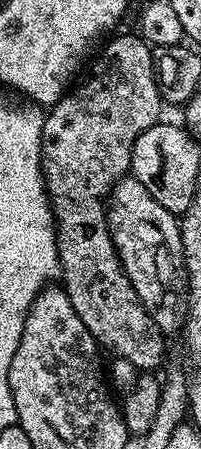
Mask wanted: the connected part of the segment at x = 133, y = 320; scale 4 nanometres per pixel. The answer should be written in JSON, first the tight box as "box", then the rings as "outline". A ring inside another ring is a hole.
{"box":[42,34,166,373],"outline":[[[141,34],[134,35],[118,35],[110,44],[101,48],[102,56],[94,63],[94,68],[90,71],[86,83],[90,86],[90,119],[82,111],[58,111],[60,109],[51,110],[42,120],[42,181],[46,185],[46,197],[50,201],[50,207],[54,211],[54,226],[58,229],[58,265],[60,268],[60,283],[64,288],[68,301],[72,301],[72,309],[76,309],[76,317],[80,317],[80,321],[84,321],[84,325],[88,329],[88,333],[92,333],[92,337],[98,342],[99,348],[115,351],[113,354],[119,359],[126,359],[128,362],[144,373],[154,373],[159,369],[158,366],[166,359],[166,339],[164,332],[150,322],[150,315],[144,309],[144,305],[140,301],[140,297],[136,297],[136,289],[132,289],[132,281],[128,281],[128,277],[122,268],[122,262],[118,256],[118,251],[114,248],[114,242],[110,236],[108,229],[108,221],[106,220],[106,208],[110,198],[110,192],[121,179],[127,178],[130,171],[130,162],[132,161],[132,149],[136,137],[140,137],[140,133],[144,133],[144,129],[148,129],[152,125],[156,125],[162,118],[162,108],[164,102],[161,91],[158,88],[158,76],[155,75],[153,50],[149,43],[142,38]]]}

